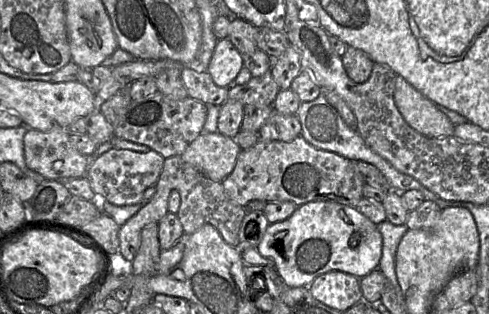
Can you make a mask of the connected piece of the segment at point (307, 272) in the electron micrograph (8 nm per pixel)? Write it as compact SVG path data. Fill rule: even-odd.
M312 201L298 206L287 219L269 224L257 251L274 262L287 287L308 287L321 274L343 271L358 278L378 269L383 238L377 224L355 207L335 201Z

